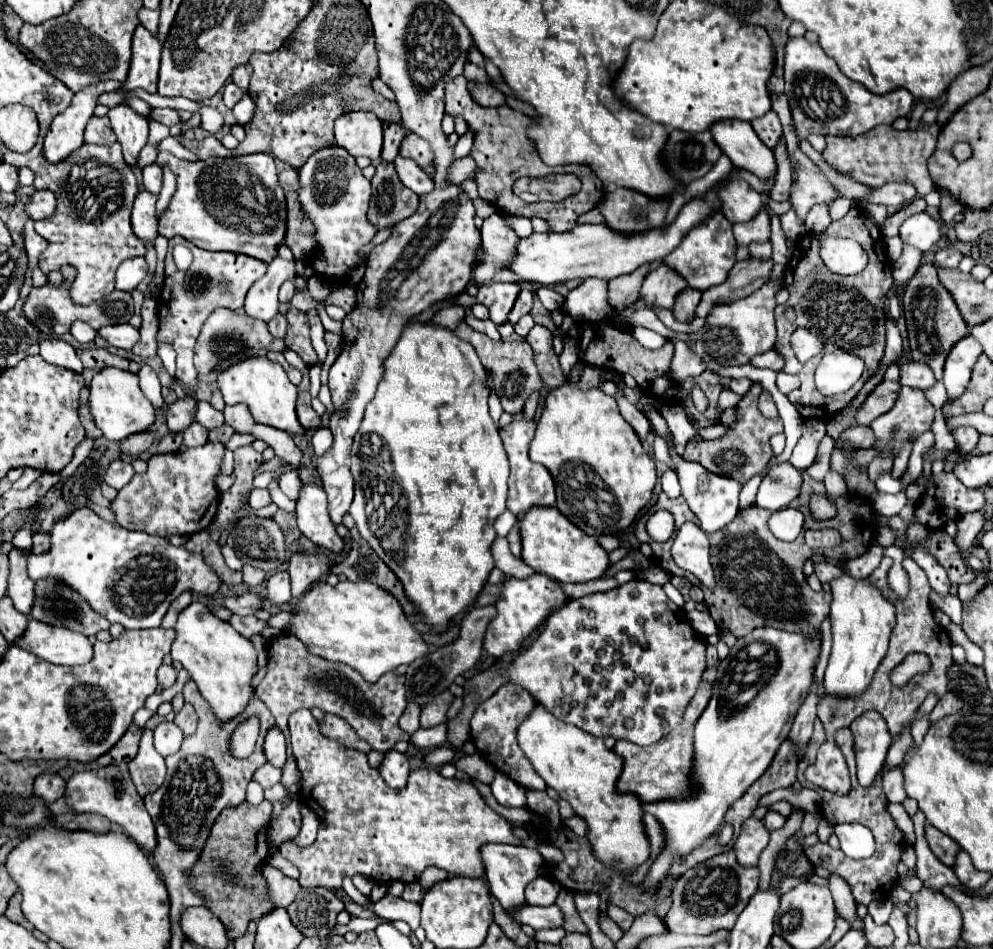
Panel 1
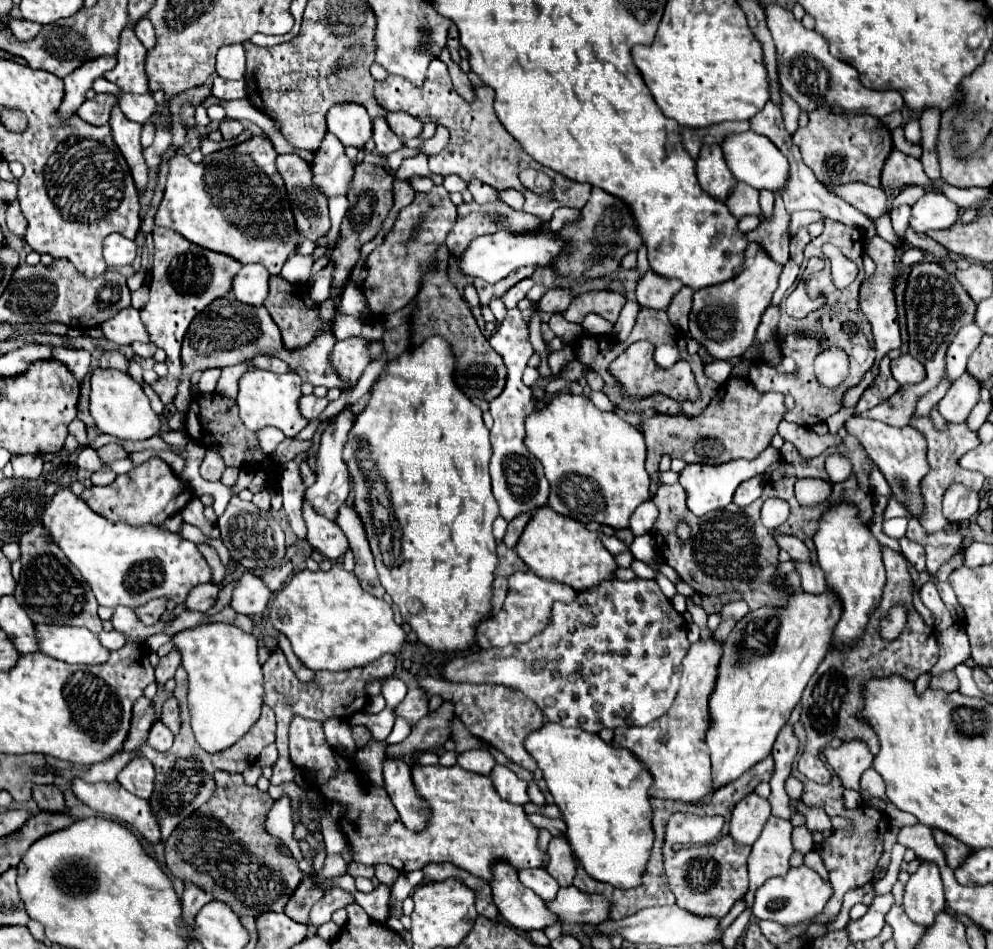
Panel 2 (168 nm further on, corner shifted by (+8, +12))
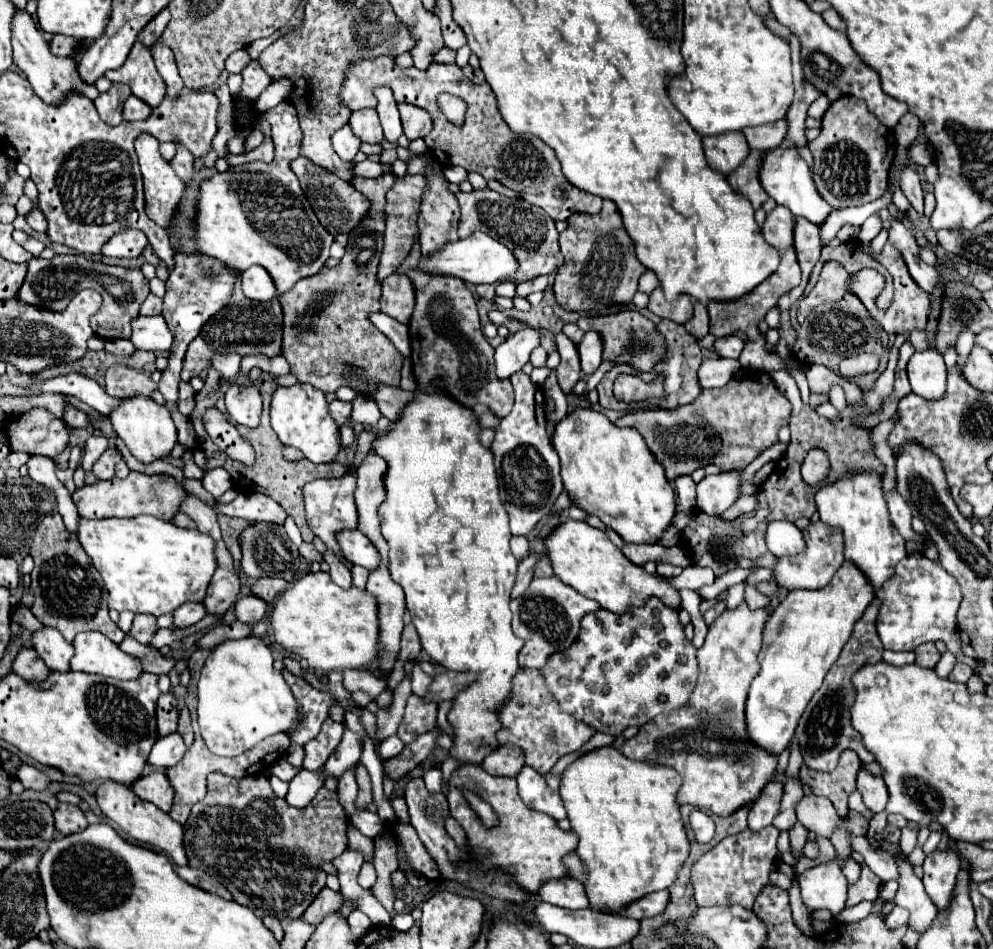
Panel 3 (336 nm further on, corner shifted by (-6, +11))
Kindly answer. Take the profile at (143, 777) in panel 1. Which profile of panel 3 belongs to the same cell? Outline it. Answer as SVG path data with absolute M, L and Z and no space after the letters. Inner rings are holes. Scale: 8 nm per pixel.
M151 772L141 776L135 784L133 784L133 792L147 802L153 802L155 806L159 806L161 810L169 812L171 804L173 804L173 788L167 780L167 776L163 772Z

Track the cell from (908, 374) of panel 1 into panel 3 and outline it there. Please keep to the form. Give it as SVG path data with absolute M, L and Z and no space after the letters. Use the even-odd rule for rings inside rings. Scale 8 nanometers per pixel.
M929 348L925 352L915 352L907 362L907 376L915 394L923 398L941 398L945 394L947 370L943 356Z

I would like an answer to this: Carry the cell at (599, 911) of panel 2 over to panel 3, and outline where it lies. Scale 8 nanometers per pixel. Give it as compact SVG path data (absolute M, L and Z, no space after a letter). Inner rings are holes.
M659 890L659 892L653 892L653 894L647 894L631 904L627 904L623 910L619 910L617 914L623 914L623 916L631 916L631 918L645 918L645 916L655 916L659 912L665 910L665 904L667 904L667 890Z

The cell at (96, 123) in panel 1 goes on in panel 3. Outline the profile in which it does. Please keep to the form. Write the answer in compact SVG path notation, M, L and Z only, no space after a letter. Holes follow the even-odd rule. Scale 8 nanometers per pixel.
M113 84L107 92L99 94L99 98L95 98L99 118L109 126L119 126L123 120L123 102L129 94L131 88L127 84Z

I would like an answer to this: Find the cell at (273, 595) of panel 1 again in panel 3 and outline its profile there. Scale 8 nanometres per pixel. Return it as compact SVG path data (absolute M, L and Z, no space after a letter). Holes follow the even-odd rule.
M245 594L235 604L237 620L247 622L249 626L263 620L265 614L267 614L267 602L263 602L263 598L255 598L255 594Z

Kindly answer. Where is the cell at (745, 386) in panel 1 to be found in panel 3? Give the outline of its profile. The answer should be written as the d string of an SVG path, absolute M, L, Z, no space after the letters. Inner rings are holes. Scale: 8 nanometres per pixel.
M729 358L705 360L699 368L699 382L703 388L725 386L735 376L735 370L739 370L739 368L741 368L741 364L737 360L729 360Z

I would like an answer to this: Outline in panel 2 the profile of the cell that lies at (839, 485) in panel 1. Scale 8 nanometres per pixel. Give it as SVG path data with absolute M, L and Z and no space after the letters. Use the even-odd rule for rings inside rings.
M843 408L827 419L829 434L837 435L838 430L845 424L846 420L855 415L855 408Z

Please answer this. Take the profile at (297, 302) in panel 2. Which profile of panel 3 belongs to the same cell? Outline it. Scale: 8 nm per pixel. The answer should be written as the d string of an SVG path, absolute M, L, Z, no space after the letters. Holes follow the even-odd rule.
M383 174L375 180L355 176L351 184L369 200L369 212L359 220L355 230L349 232L343 260L335 268L323 268L319 274L299 280L287 294L277 294L285 314L281 356L289 362L291 374L295 374L299 382L313 384L323 392L335 392L339 386L355 388L359 380L347 378L345 364L365 370L369 384L359 382L357 390L369 390L377 382L399 386L403 356L399 356L399 350L391 346L389 338L369 322L369 312L379 310L381 284L375 272L383 250L385 194L395 184L395 178L395 174Z

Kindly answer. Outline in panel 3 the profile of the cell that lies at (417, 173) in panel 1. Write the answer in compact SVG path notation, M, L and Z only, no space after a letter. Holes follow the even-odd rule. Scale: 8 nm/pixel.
M377 88L375 96L379 98L377 112L379 112L379 118L381 118L385 140L387 142L397 142L399 136L403 134L403 126L401 126L397 102L393 100L393 94L391 94L389 88Z

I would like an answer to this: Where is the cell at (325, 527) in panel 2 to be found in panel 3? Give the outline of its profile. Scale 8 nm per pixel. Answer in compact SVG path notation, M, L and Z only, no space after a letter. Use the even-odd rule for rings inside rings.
M341 530L339 534L335 534L335 538L347 562L359 564L367 570L373 570L379 566L379 552L359 530Z

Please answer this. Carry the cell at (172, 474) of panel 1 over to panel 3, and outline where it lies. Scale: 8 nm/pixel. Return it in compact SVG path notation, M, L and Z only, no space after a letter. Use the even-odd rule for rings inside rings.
M131 472L125 480L111 478L99 480L95 484L87 484L73 494L73 502L79 508L79 514L85 518L135 518L141 514L151 514L159 520L173 520L179 506L187 498L185 488L169 474L141 474Z

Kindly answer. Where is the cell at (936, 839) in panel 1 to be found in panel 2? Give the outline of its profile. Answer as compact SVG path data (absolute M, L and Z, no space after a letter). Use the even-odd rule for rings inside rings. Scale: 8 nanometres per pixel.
M935 829L933 835L935 835L937 845L943 849L943 853L945 853L947 863L949 863L951 869L957 869L957 867L965 861L965 857L967 857L969 853L973 853L973 849L969 849L967 845L963 845L963 843L957 841L955 837L949 837L945 831Z

